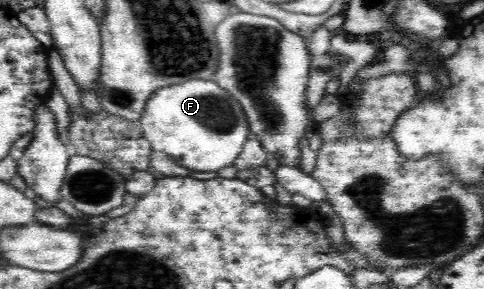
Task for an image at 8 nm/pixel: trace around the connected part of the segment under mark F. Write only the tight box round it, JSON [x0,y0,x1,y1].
[139,79,251,172]

